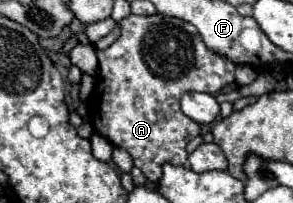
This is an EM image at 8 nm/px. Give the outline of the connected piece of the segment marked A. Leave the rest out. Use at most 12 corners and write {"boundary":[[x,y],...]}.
{"boundary":[[127,16],[95,50],[95,132],[147,180],[185,164],[201,126],[185,92],[219,92],[235,64],[197,28]]}

